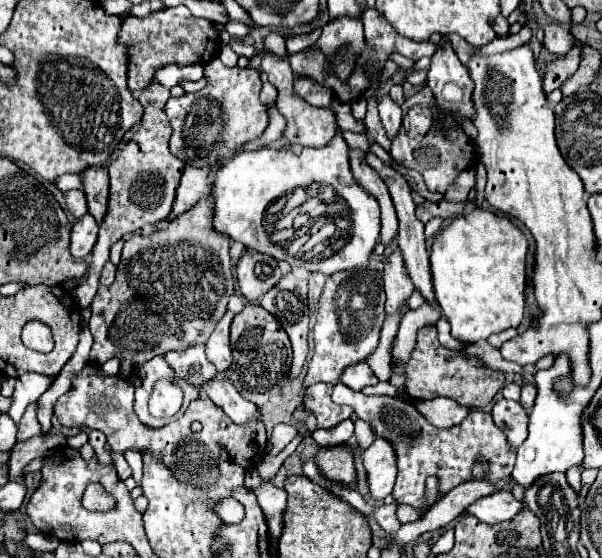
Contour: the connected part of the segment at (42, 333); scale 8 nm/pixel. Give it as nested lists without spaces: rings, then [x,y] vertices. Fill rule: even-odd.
[[[30,321],[30,325],[22,329],[22,341],[26,347],[40,353],[50,353],[54,349],[54,339],[50,337],[50,329],[46,329],[46,325],[42,325],[40,321]]]

